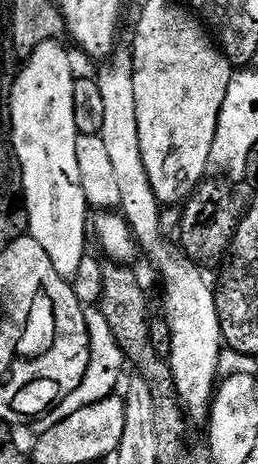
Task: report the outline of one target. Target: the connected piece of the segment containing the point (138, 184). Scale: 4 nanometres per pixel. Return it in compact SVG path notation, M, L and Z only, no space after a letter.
M119 48L109 58L106 70L98 77L98 97L102 100L102 129L100 135L104 139L104 147L108 147L108 156L116 170L116 180L120 186L120 212L130 224L130 230L141 248L150 252L158 273L162 276L162 297L166 300L166 313L164 319L172 331L172 351L168 362L172 375L175 377L176 391L178 392L181 405L187 418L191 422L202 421L211 416L212 402L216 392L216 382L219 380L218 359L224 348L222 340L222 324L218 318L216 307L216 289L206 282L207 275L201 268L183 255L181 248L173 247L168 242L162 241L162 212L163 206L159 204L153 193L152 183L149 182L148 171L144 167L144 159L141 157L140 134L136 119L136 98L133 87L134 77L134 54L129 48Z

